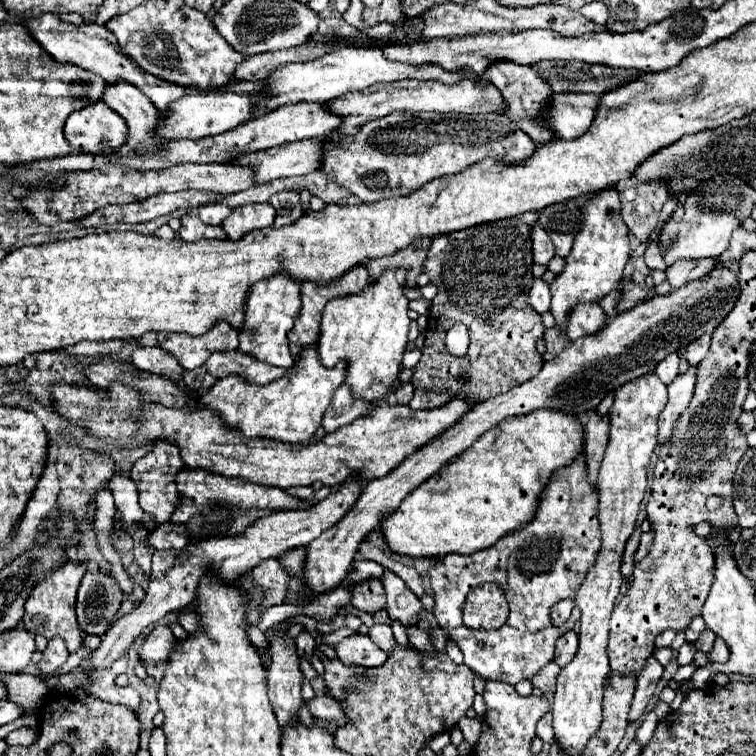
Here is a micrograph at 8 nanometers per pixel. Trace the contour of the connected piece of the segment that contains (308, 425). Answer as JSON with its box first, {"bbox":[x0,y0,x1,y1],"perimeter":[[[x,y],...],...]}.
{"bbox":[197,347,345,443],"perimeter":[[[315,347],[303,349],[301,359],[293,365],[291,373],[279,381],[267,385],[249,385],[239,375],[219,379],[211,389],[197,397],[197,409],[217,411],[223,425],[231,431],[239,431],[245,439],[271,439],[281,443],[307,443],[321,427],[325,409],[333,401],[333,393],[345,379],[345,363],[337,363],[333,369],[323,369]]]}

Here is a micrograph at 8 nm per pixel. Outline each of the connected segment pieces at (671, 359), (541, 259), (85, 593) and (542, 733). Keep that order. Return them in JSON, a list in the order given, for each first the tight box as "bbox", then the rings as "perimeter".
[{"bbox":[655,353,679,385],"perimeter":[[[669,353],[669,357],[665,357],[665,359],[657,365],[655,373],[657,373],[657,377],[659,377],[665,385],[669,385],[669,383],[673,381],[673,377],[679,373],[679,355],[677,355],[677,353]]]},{"bbox":[533,225,555,265],"perimeter":[[[533,225],[533,259],[539,265],[547,265],[553,257],[555,257],[555,249],[553,243],[549,241],[549,235],[545,233],[545,229],[541,229],[541,225]]]},{"bbox":[77,573,123,633],"perimeter":[[[85,573],[81,585],[79,585],[79,593],[77,593],[77,621],[79,627],[85,633],[105,633],[107,623],[111,621],[111,617],[115,615],[115,611],[119,609],[123,601],[123,593],[121,587],[117,585],[117,581],[105,573]]]},{"bbox":[537,713,553,743],"perimeter":[[[545,713],[539,719],[539,723],[537,723],[537,737],[541,737],[547,743],[553,743],[553,727],[551,727],[551,721],[553,721],[553,715],[551,713]]]}]

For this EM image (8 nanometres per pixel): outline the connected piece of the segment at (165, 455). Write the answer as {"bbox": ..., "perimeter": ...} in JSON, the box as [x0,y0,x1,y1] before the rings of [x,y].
{"bbox":[131,441,185,521],"perimeter":[[[157,441],[155,447],[133,465],[131,479],[137,483],[139,505],[145,513],[151,513],[153,517],[167,517],[167,521],[171,519],[171,515],[179,505],[179,491],[177,491],[175,477],[183,469],[185,463],[181,461],[181,453],[177,449],[177,443],[173,441]]]}

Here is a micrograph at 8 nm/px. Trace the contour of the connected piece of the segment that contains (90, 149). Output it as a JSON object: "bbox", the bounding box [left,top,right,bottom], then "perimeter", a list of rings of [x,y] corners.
{"bbox":[65,101,125,155],"perimeter":[[[103,101],[71,113],[65,123],[65,139],[73,153],[111,155],[125,145],[125,121],[113,113]]]}

